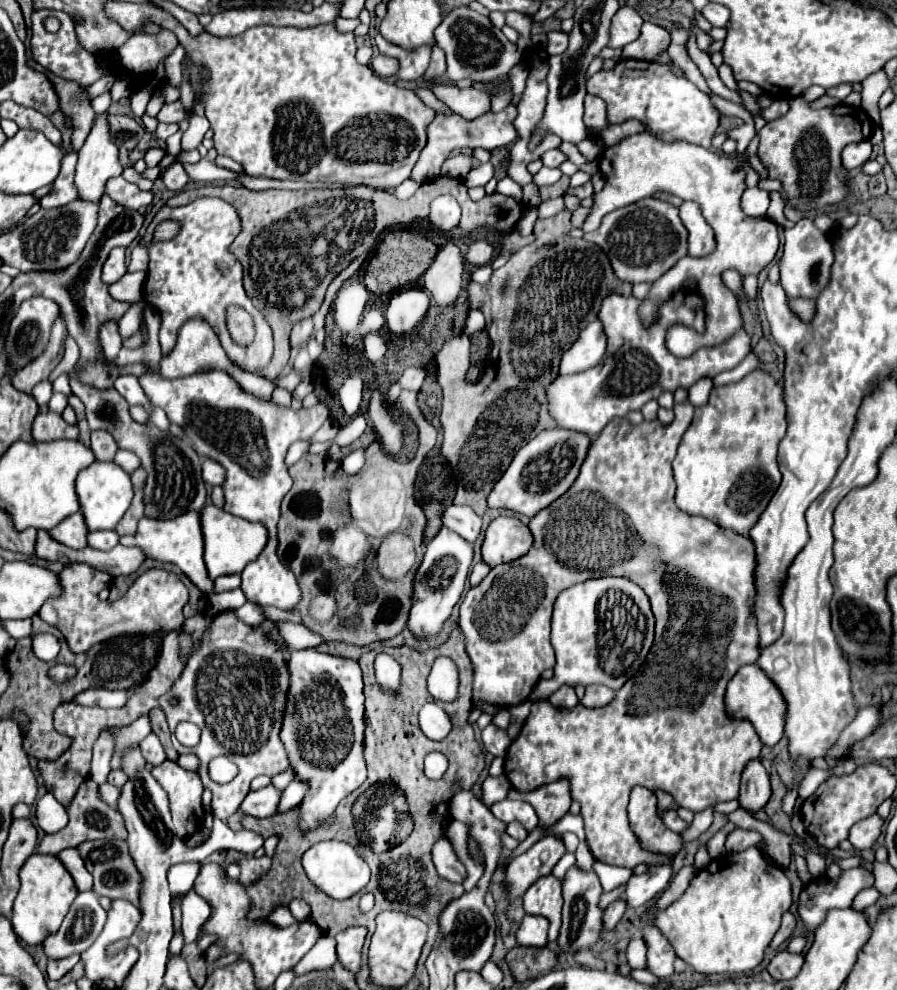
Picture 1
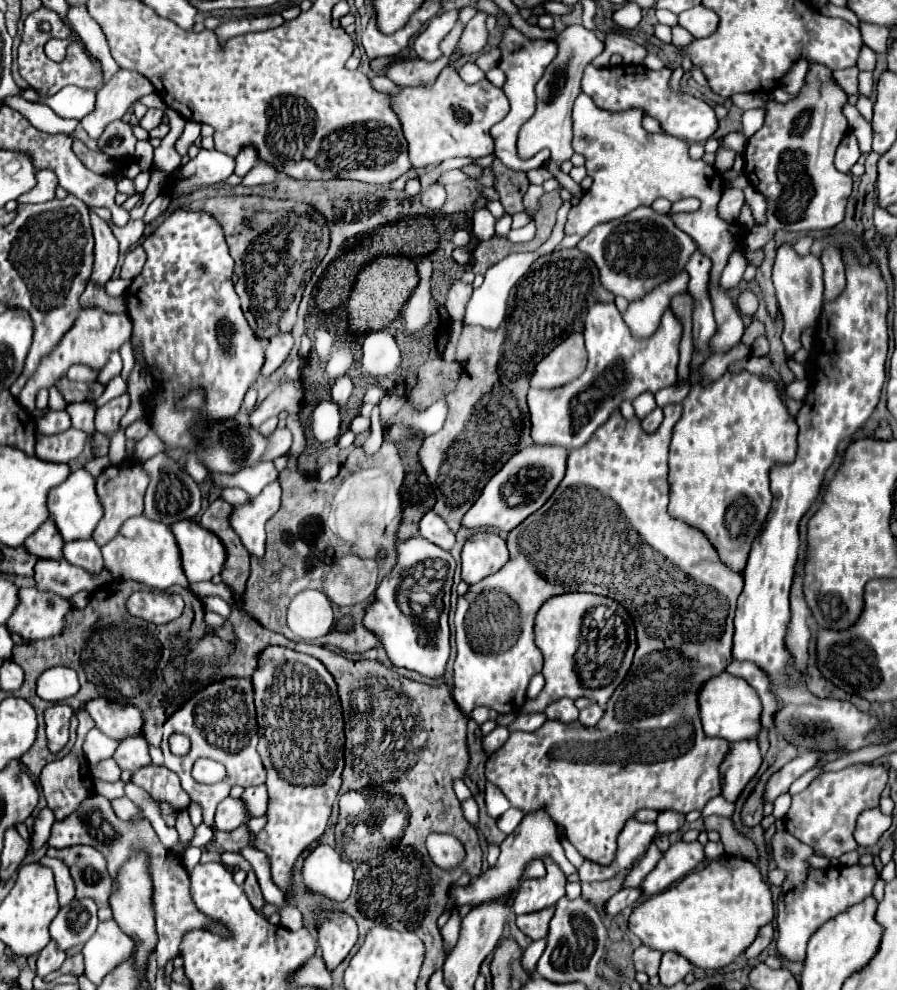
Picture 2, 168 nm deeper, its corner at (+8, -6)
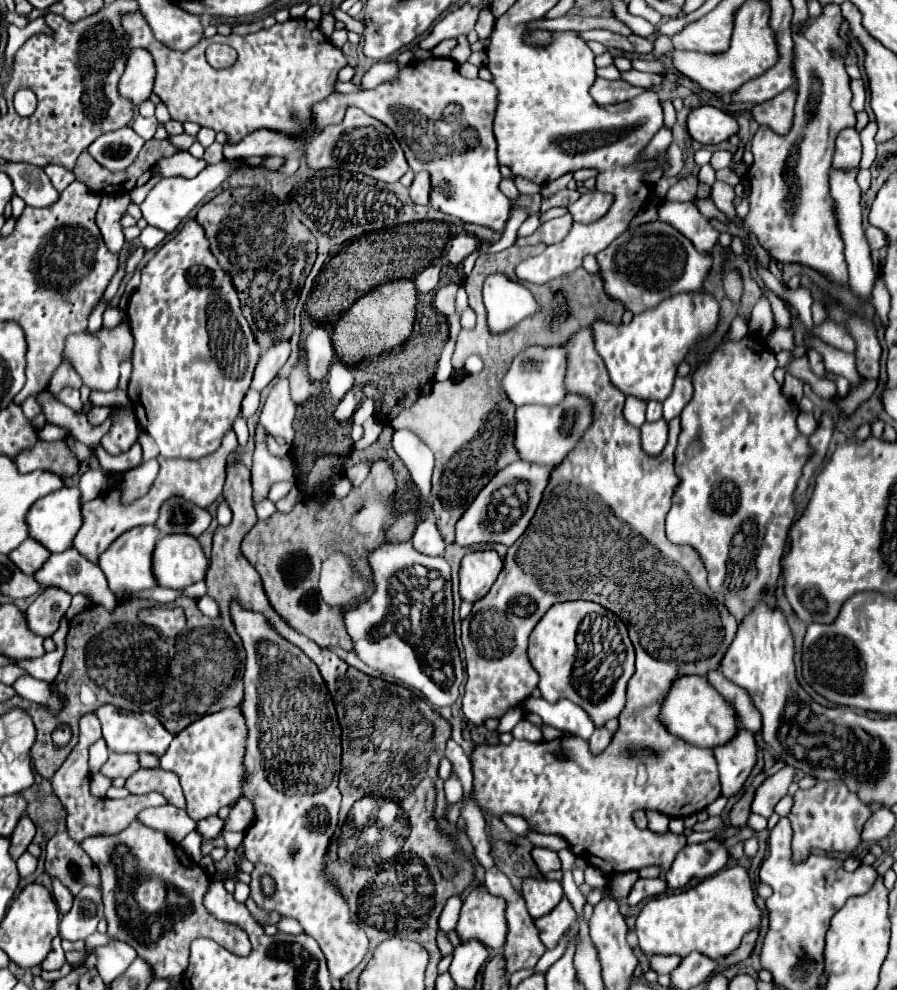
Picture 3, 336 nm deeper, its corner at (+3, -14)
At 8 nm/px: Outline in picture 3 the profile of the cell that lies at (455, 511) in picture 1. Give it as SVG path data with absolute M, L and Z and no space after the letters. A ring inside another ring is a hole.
M435 519L421 521L411 537L411 543L423 555L443 555L445 553L445 543L443 543L443 537L439 535L439 529L435 527Z

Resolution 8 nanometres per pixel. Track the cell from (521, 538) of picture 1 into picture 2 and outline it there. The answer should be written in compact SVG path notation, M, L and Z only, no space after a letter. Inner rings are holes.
M480 531L462 547L462 581L474 585L504 567L506 559L506 541L494 533Z

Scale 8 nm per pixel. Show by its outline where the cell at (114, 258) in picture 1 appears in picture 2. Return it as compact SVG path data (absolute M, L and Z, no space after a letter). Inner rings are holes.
M90 211L90 219L92 219L92 231L94 231L94 239L96 239L96 247L94 247L94 271L92 271L92 283L104 287L106 281L112 277L114 267L118 263L118 241L112 235L112 229L106 221L102 221L94 211Z

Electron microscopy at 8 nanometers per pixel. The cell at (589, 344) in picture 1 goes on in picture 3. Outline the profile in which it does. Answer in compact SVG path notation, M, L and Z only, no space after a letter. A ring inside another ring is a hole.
M529 347L523 353L519 353L505 379L503 379L503 389L505 395L517 405L527 405L527 403L537 403L537 405L557 405L565 399L567 387L563 387L567 375L567 347Z

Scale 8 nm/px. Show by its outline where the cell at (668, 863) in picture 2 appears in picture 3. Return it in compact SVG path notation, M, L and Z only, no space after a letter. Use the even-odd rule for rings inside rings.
M711 839L699 845L685 845L675 857L671 869L665 873L665 881L669 889L685 887L693 877L705 879L721 871L729 861L727 849Z

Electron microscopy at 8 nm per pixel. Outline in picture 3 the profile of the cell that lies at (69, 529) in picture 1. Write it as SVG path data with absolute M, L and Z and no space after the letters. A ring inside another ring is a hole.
M25 539L15 551L9 553L11 561L25 573L25 575L35 575L35 571L39 567L43 567L43 563L47 561L47 551L41 543L37 543L35 539Z

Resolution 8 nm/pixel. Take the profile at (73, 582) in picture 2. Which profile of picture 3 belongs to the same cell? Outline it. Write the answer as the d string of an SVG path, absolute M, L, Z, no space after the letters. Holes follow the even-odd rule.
M59 587L43 589L37 595L37 599L29 605L29 609L25 611L29 629L37 635L51 637L59 627L59 619L69 609L71 599L73 597L67 591L59 589Z

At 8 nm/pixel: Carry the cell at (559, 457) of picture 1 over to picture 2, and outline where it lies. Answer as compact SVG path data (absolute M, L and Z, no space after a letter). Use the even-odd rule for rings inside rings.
M526 447L518 451L482 489L476 503L462 519L462 527L480 529L480 527L498 527L500 531L512 531L520 525L528 515L538 511L546 499L554 493L562 475L566 471L566 455L564 447Z

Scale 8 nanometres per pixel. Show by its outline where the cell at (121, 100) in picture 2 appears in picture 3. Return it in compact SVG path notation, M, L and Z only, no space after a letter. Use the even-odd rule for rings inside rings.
M145 49L131 51L125 73L119 81L121 97L131 101L133 107L137 107L151 97L153 81L155 81L155 65L151 55Z

